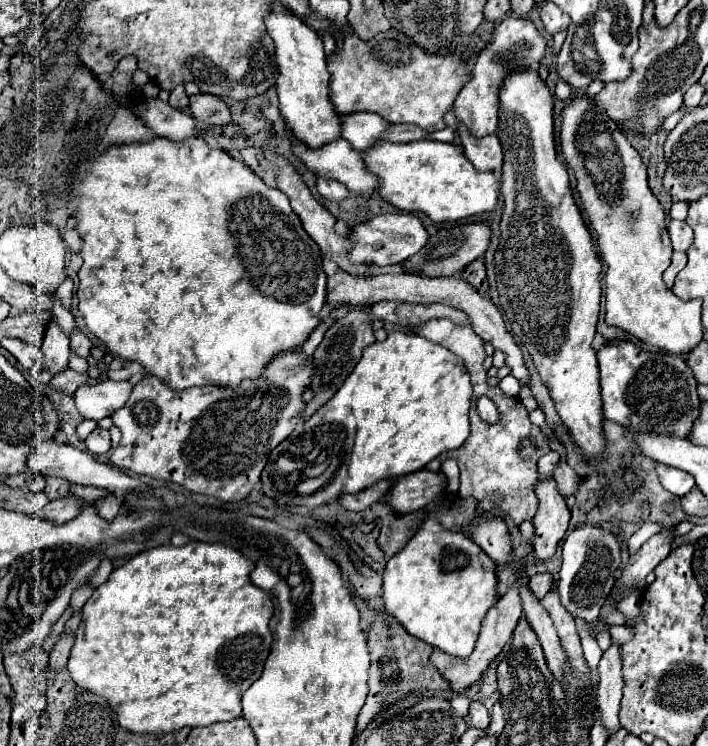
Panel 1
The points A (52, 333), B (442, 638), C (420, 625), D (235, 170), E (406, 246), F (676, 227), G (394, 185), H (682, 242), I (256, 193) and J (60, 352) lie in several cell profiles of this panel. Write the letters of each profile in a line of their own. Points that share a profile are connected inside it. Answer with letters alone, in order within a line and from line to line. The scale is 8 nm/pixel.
A J
B C
D I
E
F H
G

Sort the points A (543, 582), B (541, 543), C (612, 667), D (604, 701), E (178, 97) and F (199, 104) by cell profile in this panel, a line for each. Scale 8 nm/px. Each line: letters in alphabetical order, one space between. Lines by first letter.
A
B
C D
E
F

